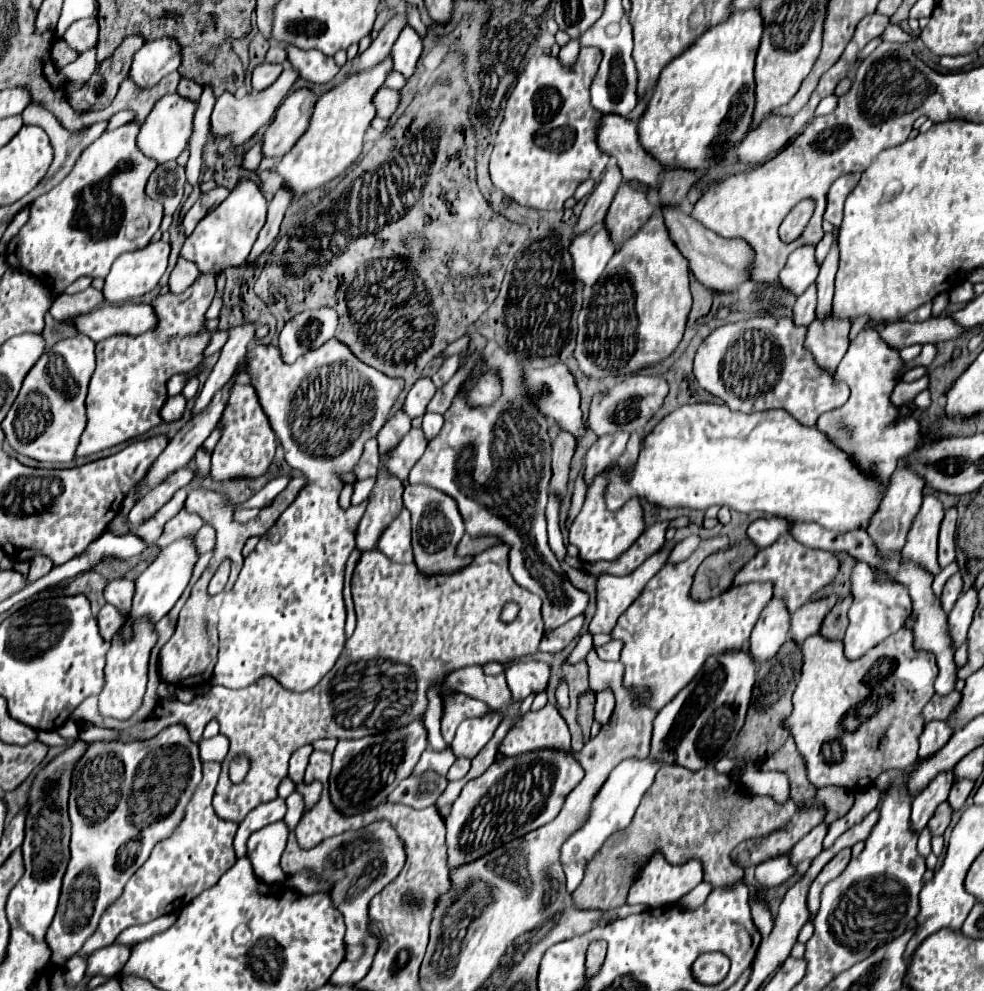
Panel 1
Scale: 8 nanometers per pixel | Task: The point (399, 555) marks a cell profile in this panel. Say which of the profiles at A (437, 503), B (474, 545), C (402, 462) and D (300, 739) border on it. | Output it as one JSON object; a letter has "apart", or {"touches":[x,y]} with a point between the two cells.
{"A":{"touches":[411,533]},"B":"apart","C":"apart","D":{"touches":[390,559]}}

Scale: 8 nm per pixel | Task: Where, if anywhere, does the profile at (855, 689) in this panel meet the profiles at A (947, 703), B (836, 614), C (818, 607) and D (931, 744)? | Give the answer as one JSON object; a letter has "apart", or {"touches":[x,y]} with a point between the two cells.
{"A":{"touches":[924,707]},"B":{"touches":[829,637]},"C":{"touches":[809,636]},"D":{"touches":[919,742]}}

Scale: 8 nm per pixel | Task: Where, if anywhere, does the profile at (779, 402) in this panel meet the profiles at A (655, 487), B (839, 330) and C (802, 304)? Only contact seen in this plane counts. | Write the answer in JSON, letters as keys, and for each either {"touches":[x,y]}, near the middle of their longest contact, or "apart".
{"A":{"touches":[767,410]},"B":{"touches":[814,355]},"C":{"touches":[799,325]}}

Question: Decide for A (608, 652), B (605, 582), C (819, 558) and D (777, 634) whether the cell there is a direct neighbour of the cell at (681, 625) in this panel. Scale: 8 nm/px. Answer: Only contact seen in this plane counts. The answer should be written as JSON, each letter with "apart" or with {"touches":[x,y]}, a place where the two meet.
{"A":{"touches":[621,648]},"B":{"touches":[635,600]},"C":{"touches":[757,581]},"D":{"touches":[757,620]}}

